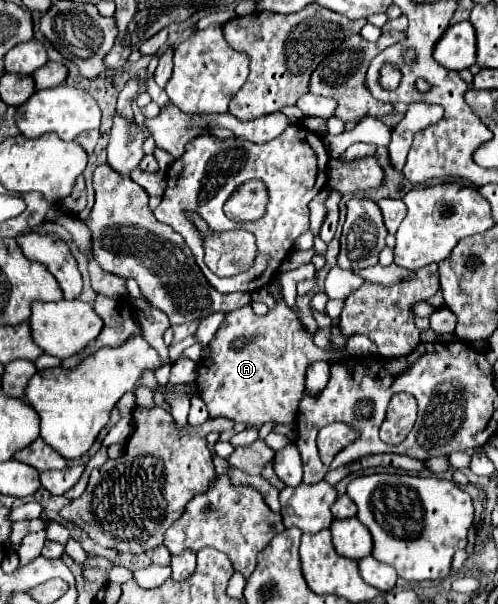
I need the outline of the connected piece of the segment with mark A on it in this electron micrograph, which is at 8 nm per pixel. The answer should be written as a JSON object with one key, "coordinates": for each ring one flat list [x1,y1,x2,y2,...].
{"coordinates":[[277,301,277,307,263,317,257,317,247,305,227,313,209,343,209,355,197,363,195,383,211,417,225,417,249,427,261,427,267,421,286,425,297,415,305,371,315,361,339,363,347,357,317,347,313,335,285,301]]}

